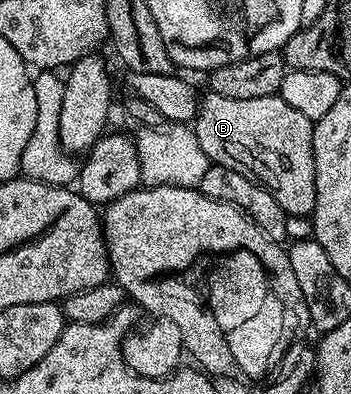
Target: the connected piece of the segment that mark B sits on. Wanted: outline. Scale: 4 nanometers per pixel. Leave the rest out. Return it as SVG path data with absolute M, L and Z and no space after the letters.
M212 92L206 93L200 99L197 117L195 119L195 131L199 140L199 145L203 148L203 152L209 157L210 163L218 166L226 166L235 172L239 172L243 176L253 179L260 184L265 190L269 190L275 196L275 200L279 204L279 208L285 210L286 215L297 218L308 219L315 208L315 152L313 151L313 128L315 125L314 119L303 116L303 112L298 112L296 108L291 108L291 104L287 104L287 100L281 98L280 93L272 94L271 96L259 96L255 100L231 100L227 96L219 96Z

